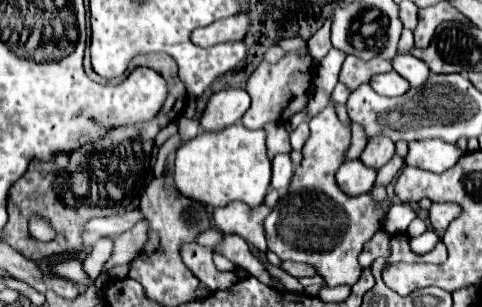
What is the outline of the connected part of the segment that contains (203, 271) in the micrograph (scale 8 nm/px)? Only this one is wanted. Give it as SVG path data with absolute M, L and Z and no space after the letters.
M188 242L180 248L180 256L184 258L184 264L190 268L190 272L204 282L210 290L224 290L230 288L238 278L232 272L218 272L212 262L212 250L198 246L194 242Z

